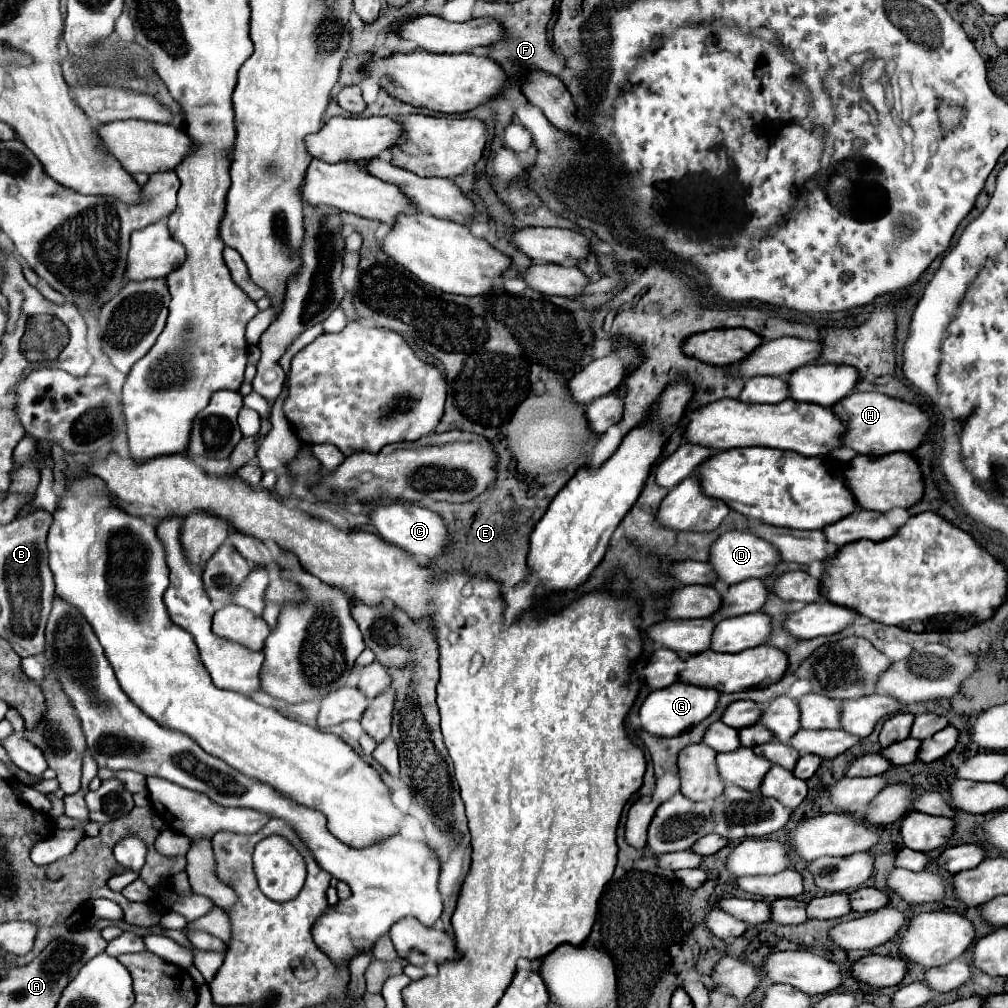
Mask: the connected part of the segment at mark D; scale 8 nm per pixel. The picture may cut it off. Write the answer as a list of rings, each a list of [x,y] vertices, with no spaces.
[[[727,531],[723,533],[711,547],[711,559],[709,563],[713,565],[715,573],[717,573],[717,583],[725,583],[725,585],[735,585],[739,581],[747,581],[747,579],[765,579],[773,573],[773,567],[779,563],[779,551],[775,551],[775,547],[771,547],[771,543],[767,543],[765,539],[759,539],[757,535],[751,533],[743,533],[743,531]]]

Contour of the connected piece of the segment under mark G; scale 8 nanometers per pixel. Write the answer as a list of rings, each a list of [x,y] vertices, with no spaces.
[[[681,681],[673,683],[671,687],[655,689],[649,693],[649,697],[643,701],[643,705],[639,709],[641,727],[659,737],[681,735],[685,729],[701,723],[705,717],[709,717],[713,713],[713,709],[717,707],[717,697],[719,697],[719,693],[715,689],[695,687],[695,685],[687,685]]]

